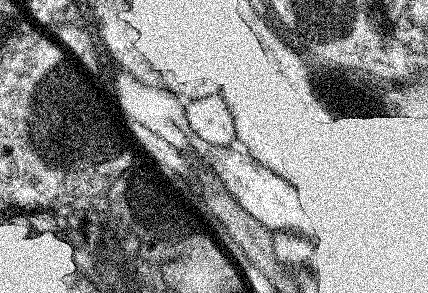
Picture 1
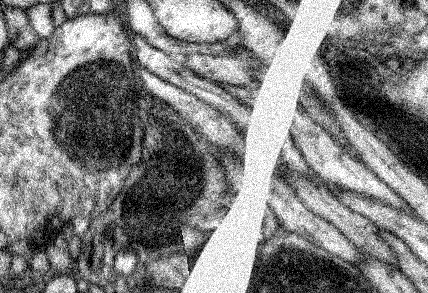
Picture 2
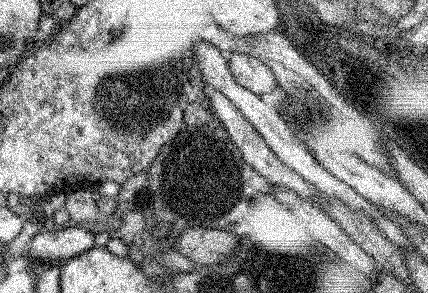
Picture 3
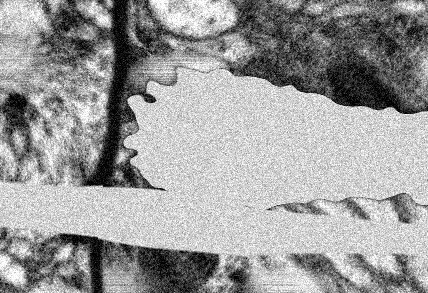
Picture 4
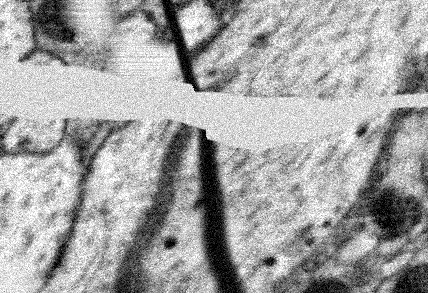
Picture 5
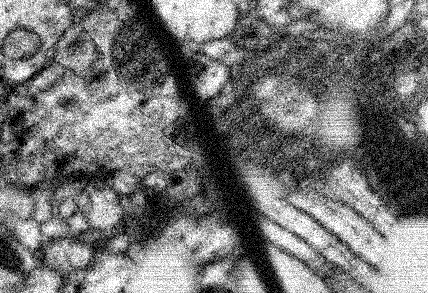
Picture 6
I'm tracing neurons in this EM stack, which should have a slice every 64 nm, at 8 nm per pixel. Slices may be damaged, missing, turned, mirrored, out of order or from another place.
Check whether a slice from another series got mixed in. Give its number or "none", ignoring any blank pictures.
5

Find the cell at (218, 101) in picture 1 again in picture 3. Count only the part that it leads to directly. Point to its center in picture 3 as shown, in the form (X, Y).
(250, 72)

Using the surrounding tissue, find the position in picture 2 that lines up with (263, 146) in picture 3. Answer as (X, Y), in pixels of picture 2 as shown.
(230, 132)

